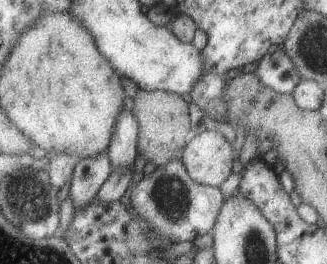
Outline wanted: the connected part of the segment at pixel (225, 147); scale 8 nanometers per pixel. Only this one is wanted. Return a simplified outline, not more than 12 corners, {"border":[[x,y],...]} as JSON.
{"border":[[197,131],[180,162],[193,182],[218,188],[231,174],[225,131]]}

